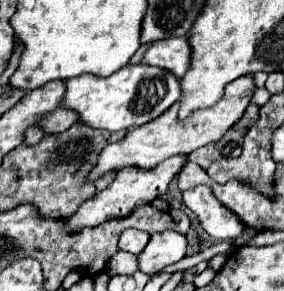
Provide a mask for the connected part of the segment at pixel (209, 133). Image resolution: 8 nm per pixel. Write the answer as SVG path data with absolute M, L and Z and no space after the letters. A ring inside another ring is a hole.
M242 76L242 78L238 78L238 80L234 80L226 86L226 94L218 104L214 104L212 108L206 108L206 110L194 110L184 120L178 120L179 101L177 101L168 109L168 112L158 116L158 120L152 120L150 124L142 124L142 128L130 130L120 142L114 142L114 144L106 146L100 152L98 164L90 172L88 180L96 180L102 174L106 174L108 170L120 170L124 166L154 168L156 164L160 164L168 156L188 154L188 152L194 152L200 146L206 146L210 142L220 140L226 134L226 130L230 130L242 118L242 112L250 104L254 90L256 90L254 76Z

